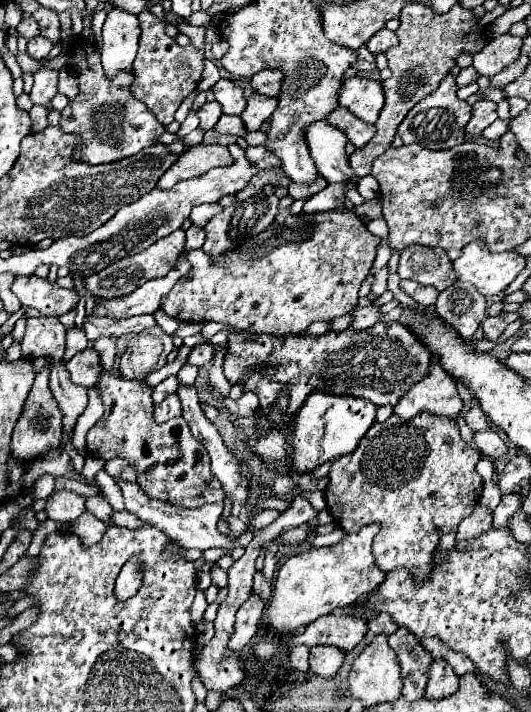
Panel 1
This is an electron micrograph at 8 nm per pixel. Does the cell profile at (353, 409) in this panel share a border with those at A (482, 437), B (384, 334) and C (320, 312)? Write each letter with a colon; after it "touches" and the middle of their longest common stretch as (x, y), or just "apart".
A: apart
B: touches (332, 395)
C: apart

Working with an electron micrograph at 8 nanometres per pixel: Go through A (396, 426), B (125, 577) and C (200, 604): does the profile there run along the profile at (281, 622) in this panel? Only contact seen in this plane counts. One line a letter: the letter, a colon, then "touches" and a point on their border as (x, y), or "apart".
A: touches (372, 543)
B: apart
C: apart

